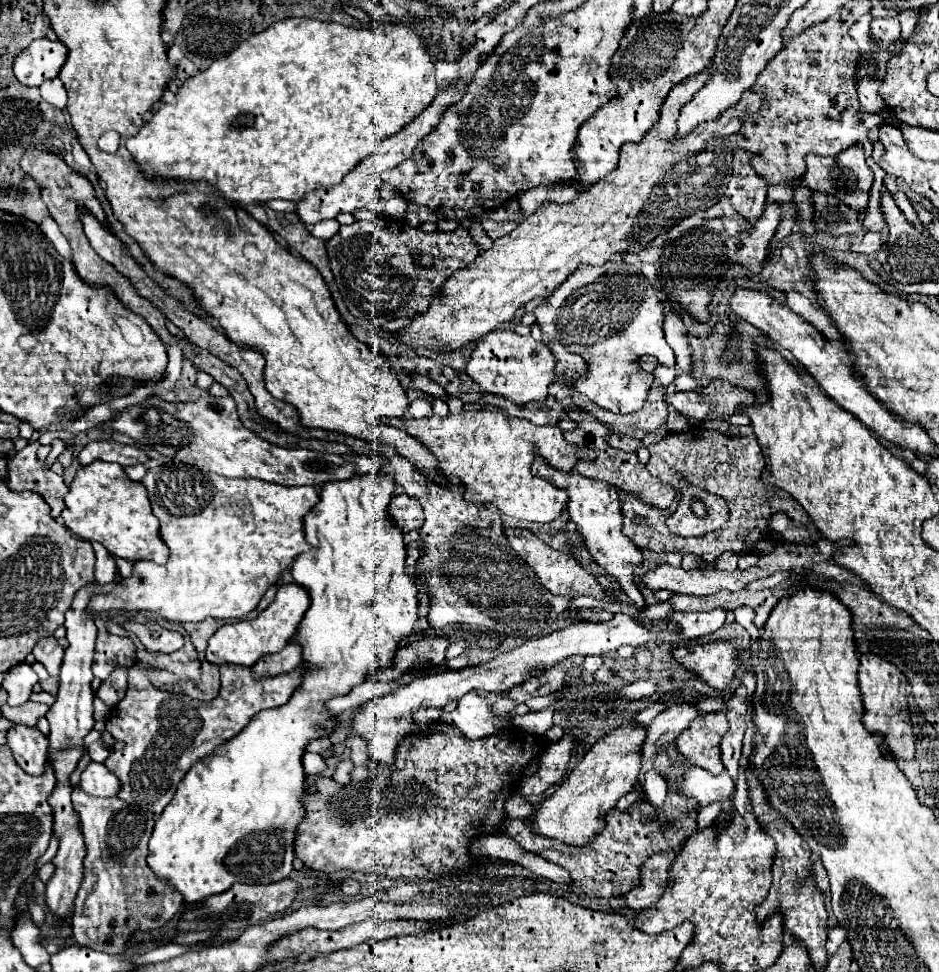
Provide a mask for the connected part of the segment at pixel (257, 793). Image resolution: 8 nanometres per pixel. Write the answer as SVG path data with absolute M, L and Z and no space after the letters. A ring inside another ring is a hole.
M354 474L350 480L322 484L318 490L320 502L304 516L304 534L312 548L292 564L294 582L308 588L312 600L294 636L302 644L304 666L308 668L304 684L284 708L260 712L236 740L228 740L212 756L200 760L180 780L172 802L154 824L146 862L160 880L184 896L186 904L222 894L234 882L268 884L290 876L294 870L296 824L304 818L300 804L300 792L304 790L302 752L310 740L328 736L334 724L324 702L332 696L348 694L356 684L366 682L372 670L390 666L400 642L414 630L418 620L418 586L404 568L402 530L388 514L388 504L394 498L394 474Z

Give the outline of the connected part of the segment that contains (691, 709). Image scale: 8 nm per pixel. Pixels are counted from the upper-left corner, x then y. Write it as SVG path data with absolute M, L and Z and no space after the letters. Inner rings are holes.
M674 702L670 704L668 710L664 710L662 714L658 714L650 726L648 726L648 736L646 736L646 744L644 744L644 760L654 756L658 746L660 744L666 744L666 742L674 742L674 738L684 730L688 728L688 724L700 716L700 710L696 708L694 702ZM654 742L658 746L654 746Z

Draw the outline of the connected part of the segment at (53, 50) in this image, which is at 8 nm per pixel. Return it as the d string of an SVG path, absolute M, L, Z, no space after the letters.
M38 38L14 60L14 74L24 86L40 86L48 78L56 78L64 66L68 48L60 40Z

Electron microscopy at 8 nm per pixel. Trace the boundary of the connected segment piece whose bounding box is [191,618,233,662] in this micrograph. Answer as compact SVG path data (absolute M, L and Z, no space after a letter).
M207 618L203 621L193 623L193 637L191 637L192 643L196 646L196 650L200 652L200 661L205 662L205 652L208 644L208 640L214 632L224 624L232 623L232 619L219 620L215 618Z

